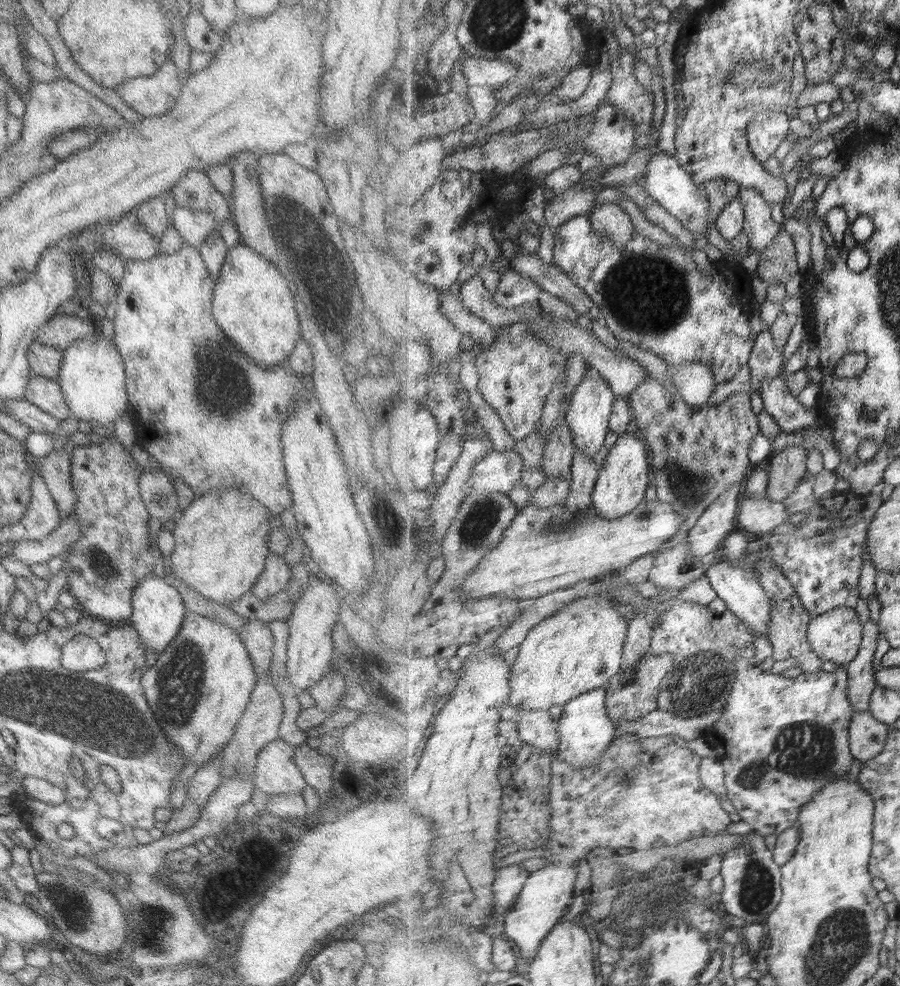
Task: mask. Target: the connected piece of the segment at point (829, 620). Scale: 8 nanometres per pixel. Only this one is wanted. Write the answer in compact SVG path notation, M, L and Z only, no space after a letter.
M841 607L819 617L813 617L808 626L808 641L823 660L847 666L857 658L864 640L864 623L855 609Z

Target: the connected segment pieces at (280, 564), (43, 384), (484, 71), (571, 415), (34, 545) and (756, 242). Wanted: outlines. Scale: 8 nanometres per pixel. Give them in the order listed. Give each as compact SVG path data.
M268 553L261 574L255 579L250 590L259 601L266 601L272 594L284 590L290 579L290 566L279 555Z
M31 375L22 398L57 421L63 421L69 416L68 408L64 405L65 401L56 380Z
M464 54L463 74L464 78L473 82L473 86L492 86L499 88L505 86L511 78L521 70L513 61L486 60L480 57L472 57Z
M589 368L584 371L584 374L583 381L576 387L571 397L564 418L573 433L573 444L576 451L578 448L578 451L585 456L595 456L605 444L607 432L610 430L610 416L617 396L610 389L608 379L597 372L597 369Z
M71 514L59 521L53 532L41 540L13 541L15 546L13 546L13 550L9 550L9 554L28 567L42 566L53 556L65 552L80 536L79 522Z
M742 188L740 199L744 206L744 233L748 237L751 250L760 254L775 240L783 226L771 216L771 205L761 191Z

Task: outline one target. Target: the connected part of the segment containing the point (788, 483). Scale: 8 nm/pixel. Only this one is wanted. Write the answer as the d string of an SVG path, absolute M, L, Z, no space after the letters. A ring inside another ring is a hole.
M789 446L768 461L770 465L769 499L783 502L796 490L808 472L810 450Z

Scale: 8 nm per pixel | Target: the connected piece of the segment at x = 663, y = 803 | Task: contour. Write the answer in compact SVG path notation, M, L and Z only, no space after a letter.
M617 732L615 740L611 743L611 747L607 750L607 753L603 755L600 762L596 764L590 764L586 768L573 768L569 763L560 759L560 756L552 761L552 781L550 784L552 795L551 795L551 808L554 812L552 813L552 821L550 822L550 827L552 828L552 833L550 839L545 844L546 849L543 857L548 860L545 868L541 868L532 872L528 881L525 883L524 889L522 890L519 897L517 897L516 904L512 906L510 913L505 916L504 932L508 935L509 939L513 940L517 947L519 947L519 952L522 956L522 962L527 962L528 965L537 958L538 952L543 944L543 942L548 937L548 934L552 932L555 925L561 921L564 916L563 912L567 911L565 908L571 904L573 900L573 890L575 890L575 880L577 880L577 862L584 858L589 860L587 852L593 850L593 848L599 848L599 846L609 847L612 850L617 850L617 848L631 848L632 850L649 850L651 848L663 848L664 846L679 845L683 841L691 841L692 838L699 837L715 837L718 834L725 833L727 826L733 822L729 812L721 806L721 799L712 791L705 786L700 775L701 761L704 759L701 756L697 756L695 752L691 752L689 748L681 748L679 744L674 744L673 742L668 745L665 744L663 748L660 748L653 754L640 751L640 745L637 743L639 736L633 734L632 732L621 733Z

